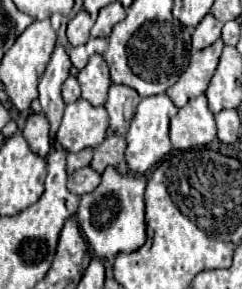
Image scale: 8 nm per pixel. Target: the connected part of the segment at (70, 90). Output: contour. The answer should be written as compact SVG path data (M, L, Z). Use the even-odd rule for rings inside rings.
M69 77L65 83L63 83L63 101L65 103L73 103L81 97L81 89L79 89L79 83L75 77Z

